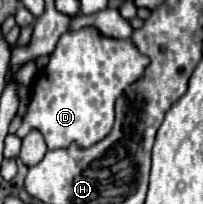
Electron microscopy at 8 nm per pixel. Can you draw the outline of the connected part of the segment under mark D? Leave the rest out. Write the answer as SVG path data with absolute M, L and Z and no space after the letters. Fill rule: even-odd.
M82 28L78 32L66 32L56 44L56 50L50 54L50 62L44 70L40 70L32 82L32 100L30 110L26 114L16 135L21 139L31 129L40 130L50 150L66 148L72 142L78 142L82 148L100 142L114 124L114 102L124 92L130 82L136 82L148 64L146 56L140 56L136 48L132 48L132 40L114 40L102 36L96 28Z

